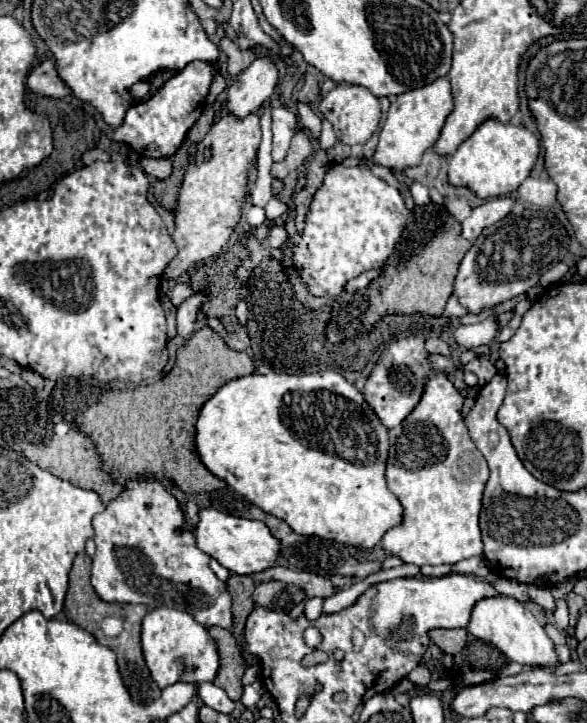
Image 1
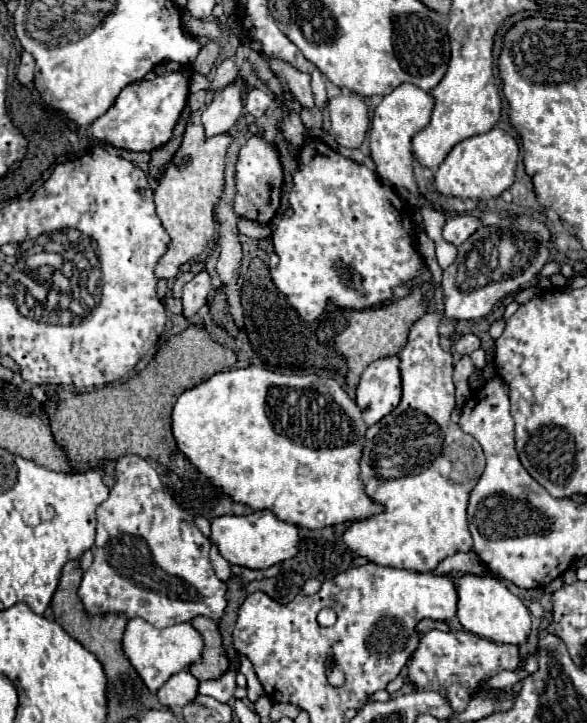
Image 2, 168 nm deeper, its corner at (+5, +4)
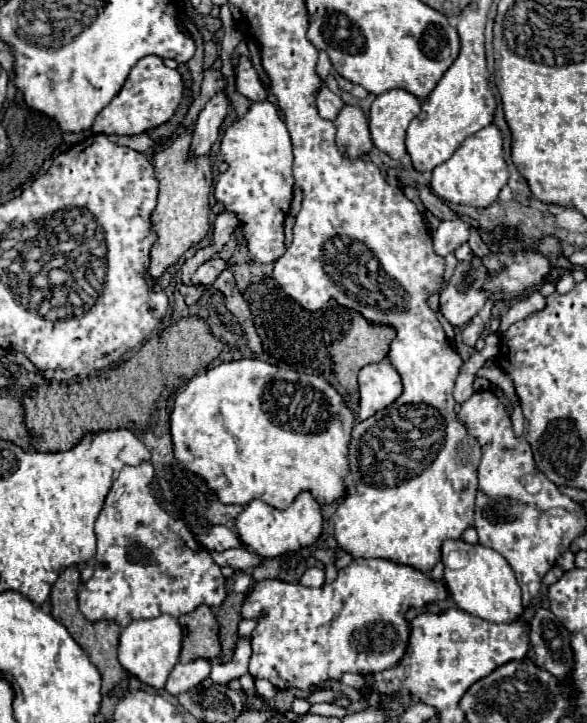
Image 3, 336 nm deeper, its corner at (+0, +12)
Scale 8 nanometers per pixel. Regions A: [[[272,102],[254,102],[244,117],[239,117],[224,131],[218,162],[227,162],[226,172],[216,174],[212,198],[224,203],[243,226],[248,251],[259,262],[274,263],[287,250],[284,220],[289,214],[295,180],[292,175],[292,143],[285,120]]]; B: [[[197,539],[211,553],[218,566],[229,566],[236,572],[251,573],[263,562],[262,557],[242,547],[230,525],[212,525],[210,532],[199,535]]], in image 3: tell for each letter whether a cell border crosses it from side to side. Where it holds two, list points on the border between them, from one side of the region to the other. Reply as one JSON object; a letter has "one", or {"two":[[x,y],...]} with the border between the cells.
{"A":"one","B":{"two":[[241,546],[226,549],[211,553]]}}

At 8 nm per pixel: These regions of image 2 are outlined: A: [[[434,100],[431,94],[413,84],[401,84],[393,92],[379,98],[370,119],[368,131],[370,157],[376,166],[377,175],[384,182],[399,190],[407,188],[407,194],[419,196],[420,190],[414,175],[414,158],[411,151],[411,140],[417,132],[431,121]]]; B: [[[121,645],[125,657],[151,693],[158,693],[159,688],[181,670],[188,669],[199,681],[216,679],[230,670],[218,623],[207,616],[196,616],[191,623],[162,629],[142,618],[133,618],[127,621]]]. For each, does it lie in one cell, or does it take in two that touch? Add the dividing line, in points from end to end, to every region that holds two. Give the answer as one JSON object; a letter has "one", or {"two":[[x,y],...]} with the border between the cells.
{"A":"one","B":{"two":[[191,623],[200,635],[203,647],[201,658],[191,663],[188,668]]}}

